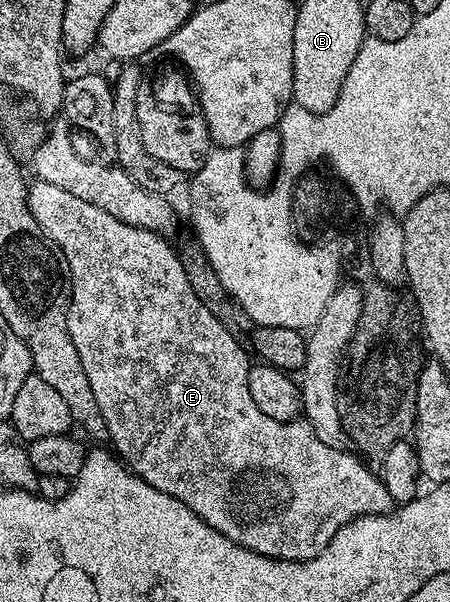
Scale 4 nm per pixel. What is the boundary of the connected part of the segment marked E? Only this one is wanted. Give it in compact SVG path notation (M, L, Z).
M40 179L34 182L34 185L32 182L28 186L31 215L35 215L39 227L43 227L45 234L63 251L71 271L73 298L69 300L69 318L67 319L67 327L71 331L71 343L75 343L75 351L79 351L83 371L88 381L91 382L91 391L95 391L95 403L99 403L99 411L105 420L105 426L109 432L108 440L113 441L112 448L116 456L138 477L141 477L151 487L191 507L191 511L195 511L199 519L203 519L211 528L219 531L235 544L245 549L254 549L257 553L268 557L277 557L280 561L311 559L319 555L319 551L323 551L323 547L327 547L327 543L335 539L339 527L351 523L351 519L363 515L387 513L394 508L395 503L387 487L374 470L372 473L368 469L370 466L364 460L358 459L352 452L351 454L345 453L349 451L344 448L323 443L323 439L319 439L319 435L311 431L309 422L304 419L291 421L271 419L271 415L263 415L263 411L255 407L255 399L251 399L251 387L249 386L250 354L231 337L230 331L227 331L216 315L199 301L199 295L191 289L191 282L187 279L178 250L174 246L169 246L165 242L168 240L162 234L123 223L115 219L115 215L107 215L107 211L83 199L75 199L75 195L71 195L71 191L63 191L63 187L55 187Z

